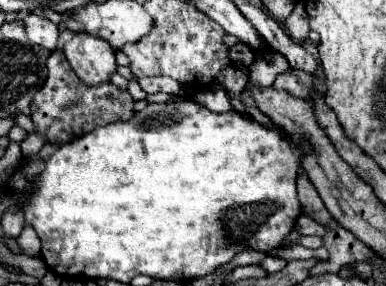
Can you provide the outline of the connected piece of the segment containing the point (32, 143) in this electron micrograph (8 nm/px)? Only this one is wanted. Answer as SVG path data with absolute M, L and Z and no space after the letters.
M26 134L26 138L22 140L22 154L24 154L24 158L30 158L32 154L36 154L42 146L44 146L44 138L42 136L38 136L38 134Z

